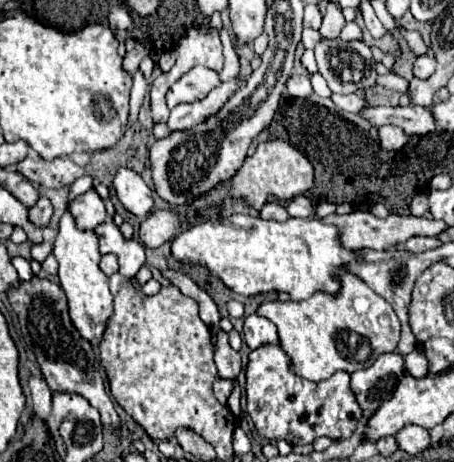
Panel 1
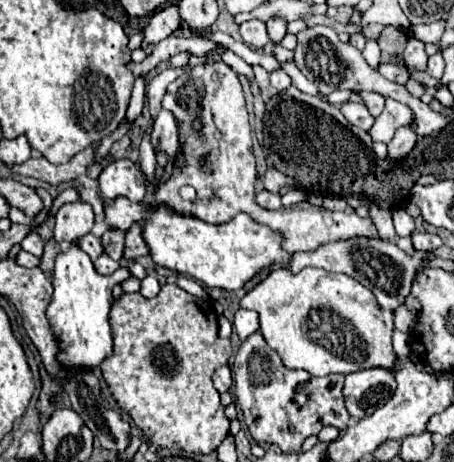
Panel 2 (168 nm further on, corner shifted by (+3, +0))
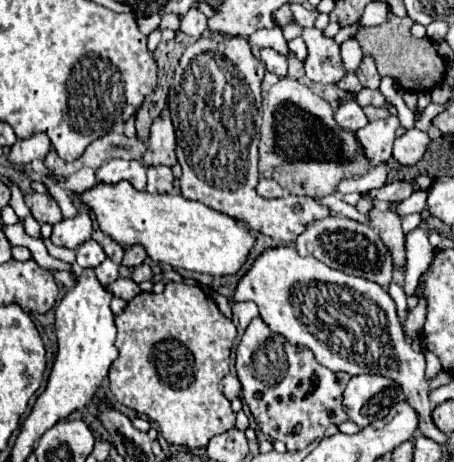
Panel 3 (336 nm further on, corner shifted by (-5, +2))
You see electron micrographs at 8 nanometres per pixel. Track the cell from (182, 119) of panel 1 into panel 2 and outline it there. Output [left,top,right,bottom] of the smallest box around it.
[152,109,180,157]

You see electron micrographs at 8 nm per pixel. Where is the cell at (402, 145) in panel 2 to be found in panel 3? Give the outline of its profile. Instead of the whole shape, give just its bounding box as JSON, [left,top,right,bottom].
[392,129,430,165]

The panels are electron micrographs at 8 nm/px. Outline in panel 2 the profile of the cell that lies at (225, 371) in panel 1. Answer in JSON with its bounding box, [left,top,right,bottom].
[212,363,232,393]

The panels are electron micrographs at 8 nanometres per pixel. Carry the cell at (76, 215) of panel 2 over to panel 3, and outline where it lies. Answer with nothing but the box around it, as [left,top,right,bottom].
[50,213,92,249]

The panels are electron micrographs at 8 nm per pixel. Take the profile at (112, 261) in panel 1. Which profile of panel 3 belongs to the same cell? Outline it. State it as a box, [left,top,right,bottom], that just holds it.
[94,259,118,287]

